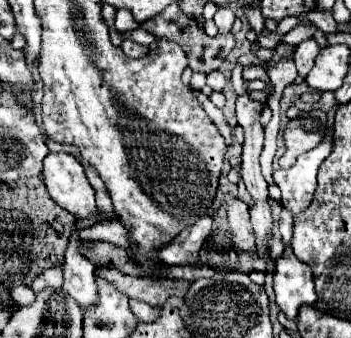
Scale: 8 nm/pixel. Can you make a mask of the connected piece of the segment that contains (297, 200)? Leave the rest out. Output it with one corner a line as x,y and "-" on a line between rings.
327,129
327,137
323,137
321,145
297,157
297,163
289,169
277,169
273,173
275,183
283,195
283,207
291,213
301,213
311,203
311,197
317,187
317,171
319,165
331,155
333,149
333,133

